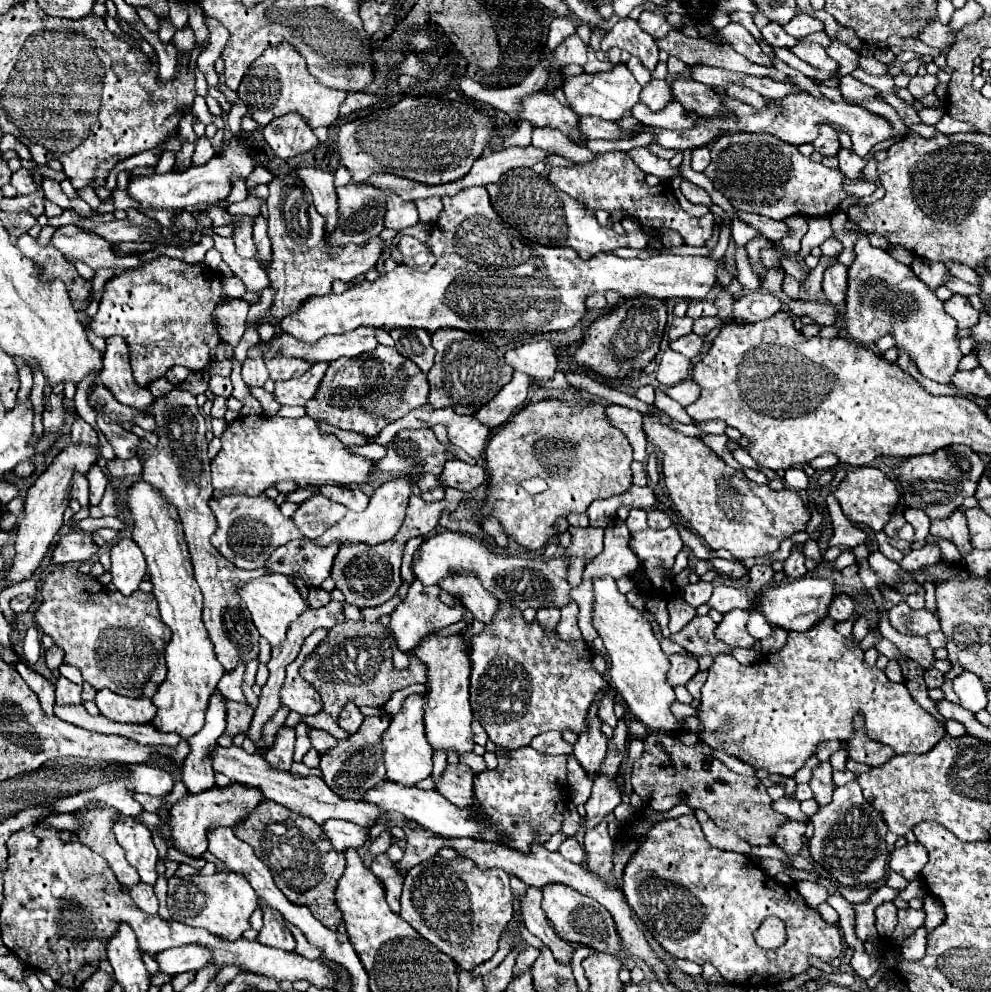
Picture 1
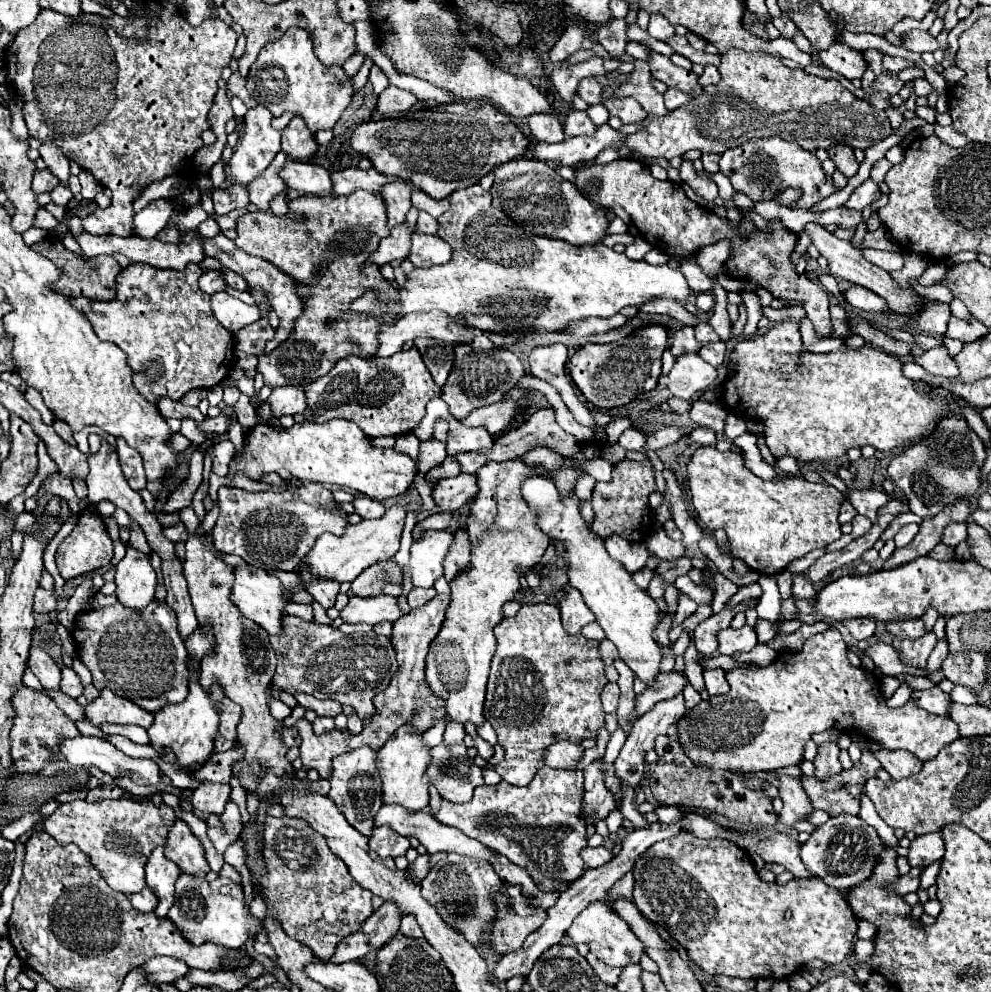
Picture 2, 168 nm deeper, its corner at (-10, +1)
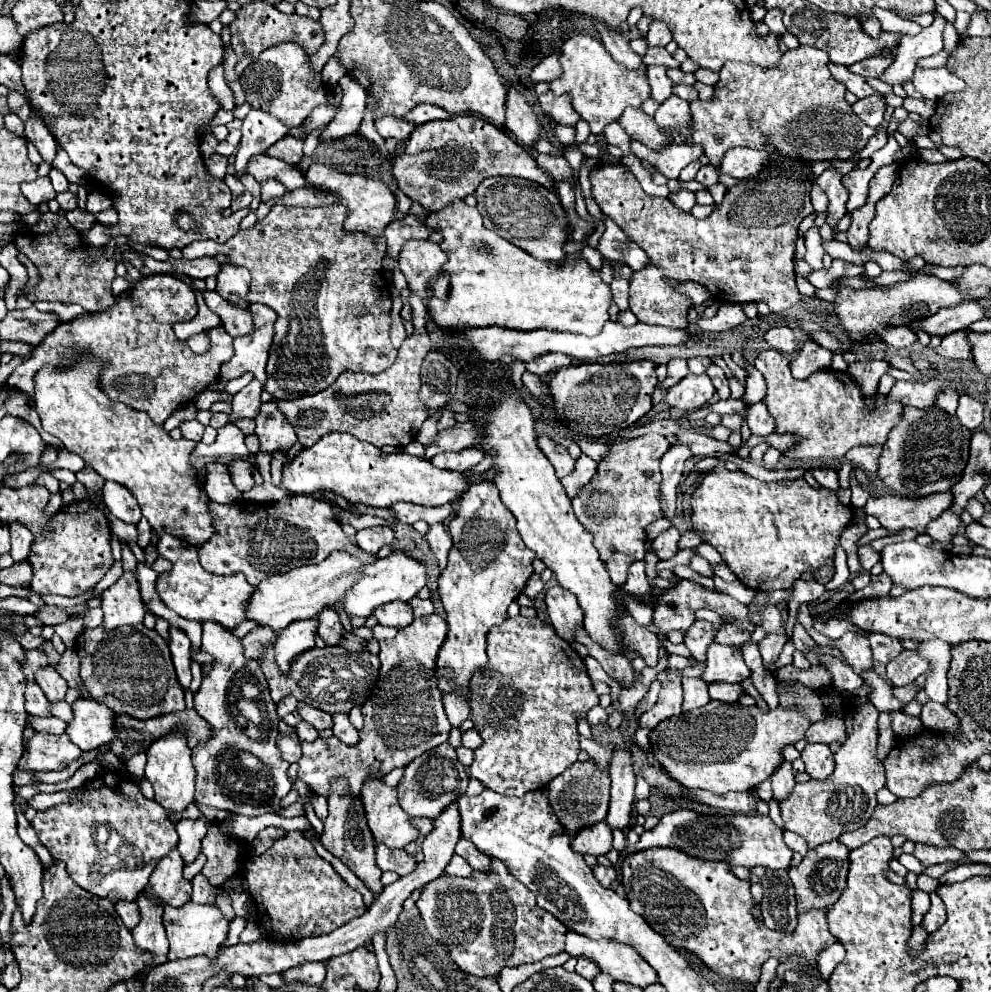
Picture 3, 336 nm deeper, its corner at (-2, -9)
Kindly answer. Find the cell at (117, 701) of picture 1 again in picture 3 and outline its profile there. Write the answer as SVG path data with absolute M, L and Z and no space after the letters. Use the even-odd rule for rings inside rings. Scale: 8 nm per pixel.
M78 699L72 709L74 719L68 723L66 733L82 751L92 751L114 739L116 713L110 711L110 707L94 699Z

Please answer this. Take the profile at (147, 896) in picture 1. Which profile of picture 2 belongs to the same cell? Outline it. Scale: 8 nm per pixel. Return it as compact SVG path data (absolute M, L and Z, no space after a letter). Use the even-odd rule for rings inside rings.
M144 887L140 893L128 895L128 899L130 899L132 907L134 907L136 911L140 911L140 913L150 913L150 911L154 911L154 905L158 903L158 899L154 897L154 893L152 893L150 887Z

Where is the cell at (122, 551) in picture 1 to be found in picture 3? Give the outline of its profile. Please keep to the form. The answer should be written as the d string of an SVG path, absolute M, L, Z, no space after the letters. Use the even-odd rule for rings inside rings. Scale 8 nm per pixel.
M124 571L122 577L102 593L102 611L106 631L122 625L136 625L144 619L146 611L132 571Z

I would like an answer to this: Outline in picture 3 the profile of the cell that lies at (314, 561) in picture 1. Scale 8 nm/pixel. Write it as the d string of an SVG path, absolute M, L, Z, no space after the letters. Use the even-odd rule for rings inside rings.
M324 607L318 613L318 635L324 639L326 645L338 645L342 637L342 623L336 611L330 611L330 607Z

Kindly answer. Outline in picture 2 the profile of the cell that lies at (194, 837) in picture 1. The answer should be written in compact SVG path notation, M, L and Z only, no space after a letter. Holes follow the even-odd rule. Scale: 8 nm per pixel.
M178 819L176 825L170 829L164 855L178 865L180 873L194 875L200 879L210 873L210 865L204 857L204 847L200 839L190 831L190 827L182 819Z

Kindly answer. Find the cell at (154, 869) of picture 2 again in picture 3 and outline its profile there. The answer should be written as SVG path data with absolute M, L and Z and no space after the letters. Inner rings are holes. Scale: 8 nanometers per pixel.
M138 895L136 899L138 907L140 907L140 923L132 929L132 937L134 943L144 949L150 951L154 955L154 965L166 963L166 953L168 953L168 939L164 933L164 925L162 925L162 903L154 903L152 899L146 899L146 895Z

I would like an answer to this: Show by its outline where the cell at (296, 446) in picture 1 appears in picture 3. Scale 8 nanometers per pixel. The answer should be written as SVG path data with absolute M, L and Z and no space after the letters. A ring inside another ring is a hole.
M326 433L324 439L318 439L312 447L300 449L298 455L282 467L282 481L284 489L294 495L314 495L320 489L328 489L350 503L364 503L372 507L392 507L398 501L412 501L418 505L436 507L456 499L466 491L466 477L462 473L436 469L428 459L412 457L408 453L382 453L378 447L354 439L354 435L350 433Z

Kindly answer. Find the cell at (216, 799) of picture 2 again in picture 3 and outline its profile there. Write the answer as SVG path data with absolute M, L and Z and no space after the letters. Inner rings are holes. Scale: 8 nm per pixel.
M204 815L198 819L180 819L176 823L176 831L180 835L178 851L186 863L190 863L198 857L200 843L202 843L202 839L210 827L212 827L212 821Z

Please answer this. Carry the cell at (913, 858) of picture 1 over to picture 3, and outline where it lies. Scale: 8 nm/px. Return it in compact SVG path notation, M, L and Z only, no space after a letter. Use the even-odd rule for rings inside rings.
M918 843L914 849L914 857L922 865L936 865L936 863L958 863L964 859L964 853L958 851L956 847L930 847Z

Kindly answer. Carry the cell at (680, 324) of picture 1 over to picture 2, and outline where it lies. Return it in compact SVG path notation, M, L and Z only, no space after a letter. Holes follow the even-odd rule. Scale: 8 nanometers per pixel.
M682 327L674 333L672 337L672 345L670 345L670 351L674 357L680 357L684 353L698 353L700 345L694 337L694 327Z

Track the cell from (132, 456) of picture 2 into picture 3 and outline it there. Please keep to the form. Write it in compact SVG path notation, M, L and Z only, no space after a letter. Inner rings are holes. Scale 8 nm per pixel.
M106 481L102 487L102 495L104 495L104 503L110 509L110 513L126 523L138 523L142 513L138 511L138 503L136 499L130 495L130 491L126 491L126 487L122 487L120 483L110 483Z

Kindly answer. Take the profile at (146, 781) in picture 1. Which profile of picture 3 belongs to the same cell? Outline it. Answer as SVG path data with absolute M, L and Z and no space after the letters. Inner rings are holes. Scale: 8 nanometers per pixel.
M36 733L28 741L28 751L18 763L18 769L34 771L62 771L70 763L78 761L82 751L70 743L70 737L64 735L42 735Z

